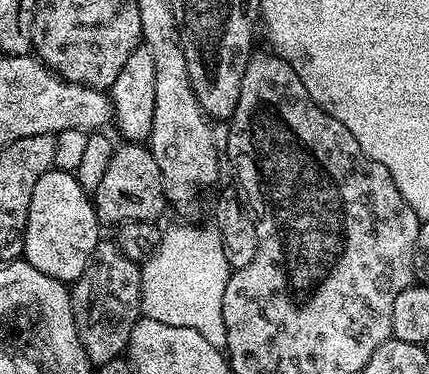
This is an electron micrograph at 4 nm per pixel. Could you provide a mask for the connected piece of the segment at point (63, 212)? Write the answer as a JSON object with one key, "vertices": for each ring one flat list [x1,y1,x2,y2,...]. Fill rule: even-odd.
{"vertices":[[55,167,48,169,38,183,34,183,34,195,30,195,28,222,22,234,23,260,29,261,42,275,50,275,65,283,74,283,86,271,90,259,96,253,96,244,102,239,102,226,96,218,93,198,78,183,75,173,67,173]]}

